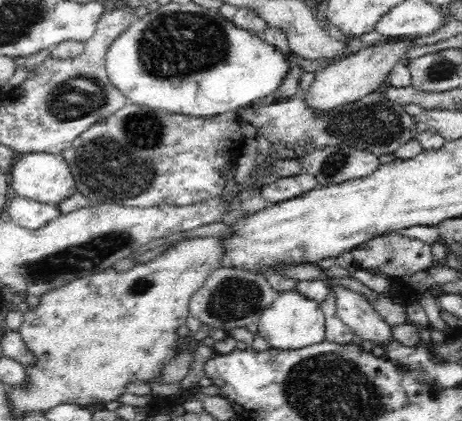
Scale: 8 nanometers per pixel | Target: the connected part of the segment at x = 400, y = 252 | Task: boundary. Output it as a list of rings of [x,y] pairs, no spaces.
[[[398,231],[389,232],[386,235],[375,236],[359,247],[352,249],[355,266],[360,269],[377,268],[388,278],[402,278],[416,274],[420,270],[428,270],[434,266],[434,255],[432,245],[418,239],[408,238]]]

